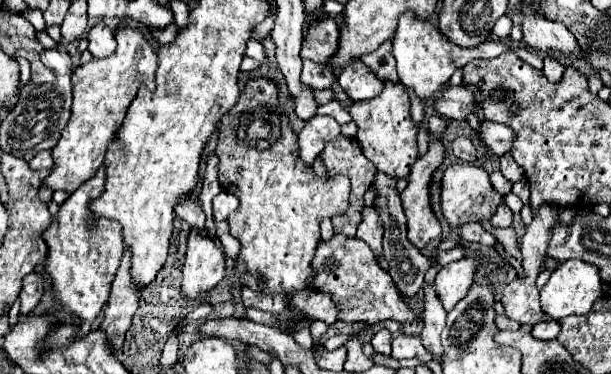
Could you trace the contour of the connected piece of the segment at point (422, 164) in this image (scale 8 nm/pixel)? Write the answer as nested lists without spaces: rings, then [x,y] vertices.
[[[433,141],[429,151],[419,157],[411,169],[409,185],[401,193],[405,217],[407,217],[407,237],[415,249],[427,247],[433,239],[441,237],[441,225],[429,207],[429,181],[437,165],[443,161],[443,145]]]

